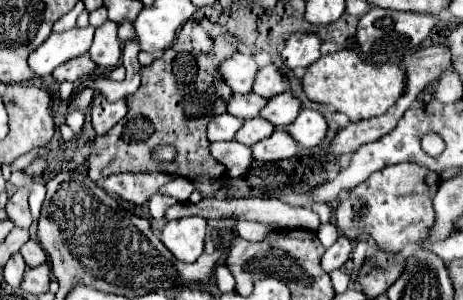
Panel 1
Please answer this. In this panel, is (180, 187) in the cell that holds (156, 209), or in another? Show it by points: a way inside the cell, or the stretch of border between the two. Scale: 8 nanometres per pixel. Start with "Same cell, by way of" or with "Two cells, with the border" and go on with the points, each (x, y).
Two cells, with the border (159, 193), (161, 195), (168, 195), (169, 197), (174, 197), (175, 199), (178, 199), (179, 203)

